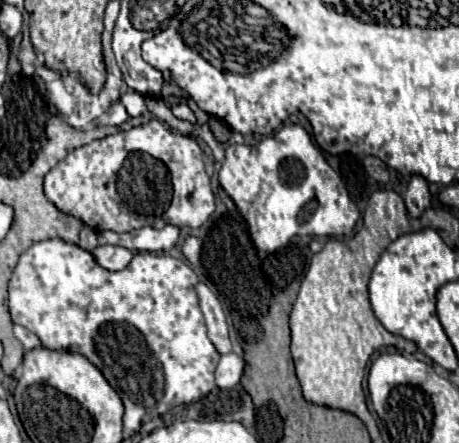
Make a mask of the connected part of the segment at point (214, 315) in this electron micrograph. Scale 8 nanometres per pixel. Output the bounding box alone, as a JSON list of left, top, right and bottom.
[194,282,232,354]

